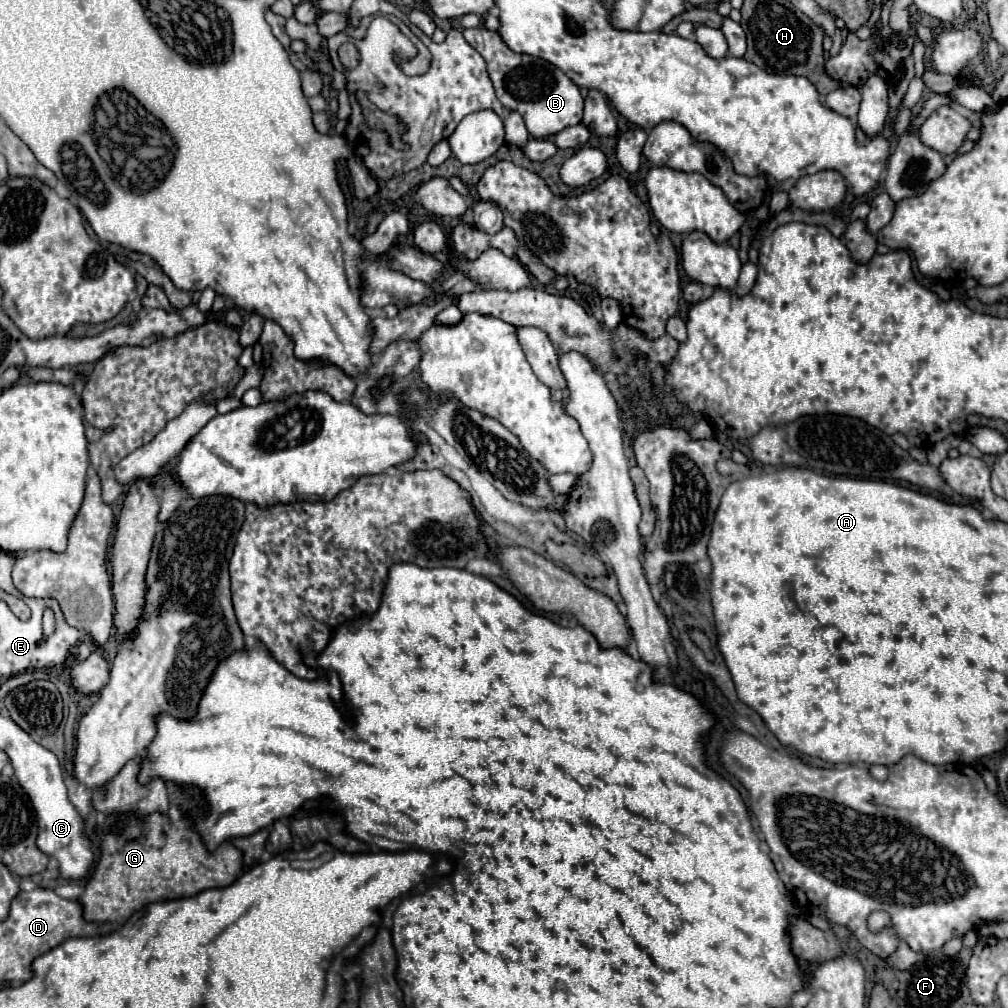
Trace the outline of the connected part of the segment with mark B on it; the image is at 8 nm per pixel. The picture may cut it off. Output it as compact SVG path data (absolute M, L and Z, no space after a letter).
M483 27L463 29L463 37L467 37L467 43L475 45L479 55L485 59L497 99L507 111L521 113L531 137L547 139L563 131L565 127L581 123L583 97L579 93L579 87L561 69L539 57L511 51L497 31L487 31Z

